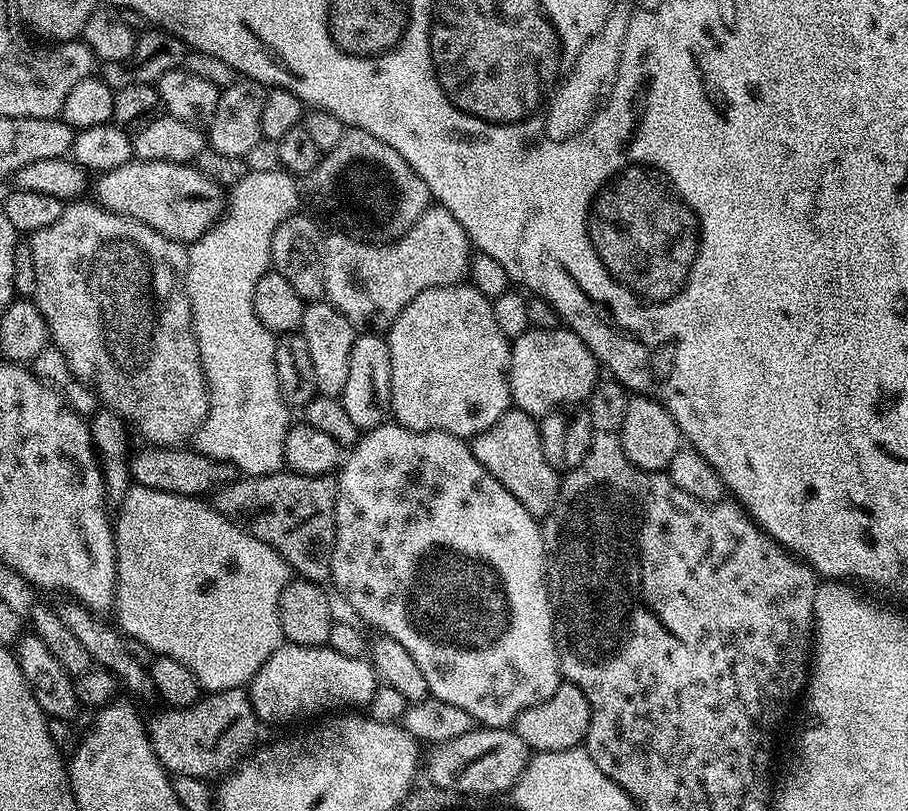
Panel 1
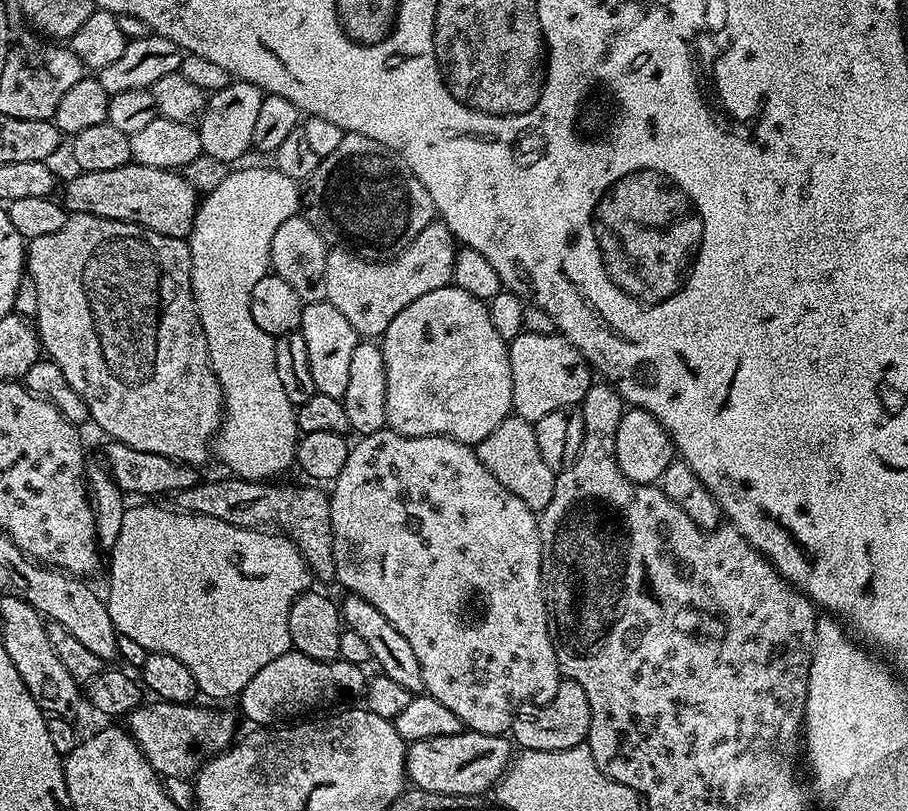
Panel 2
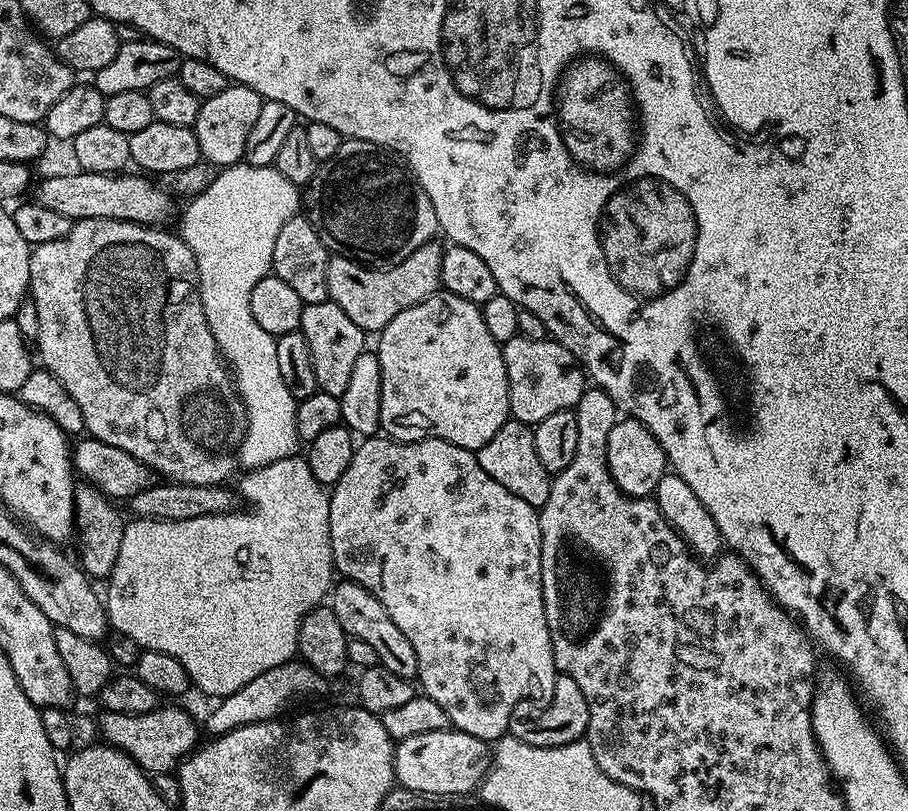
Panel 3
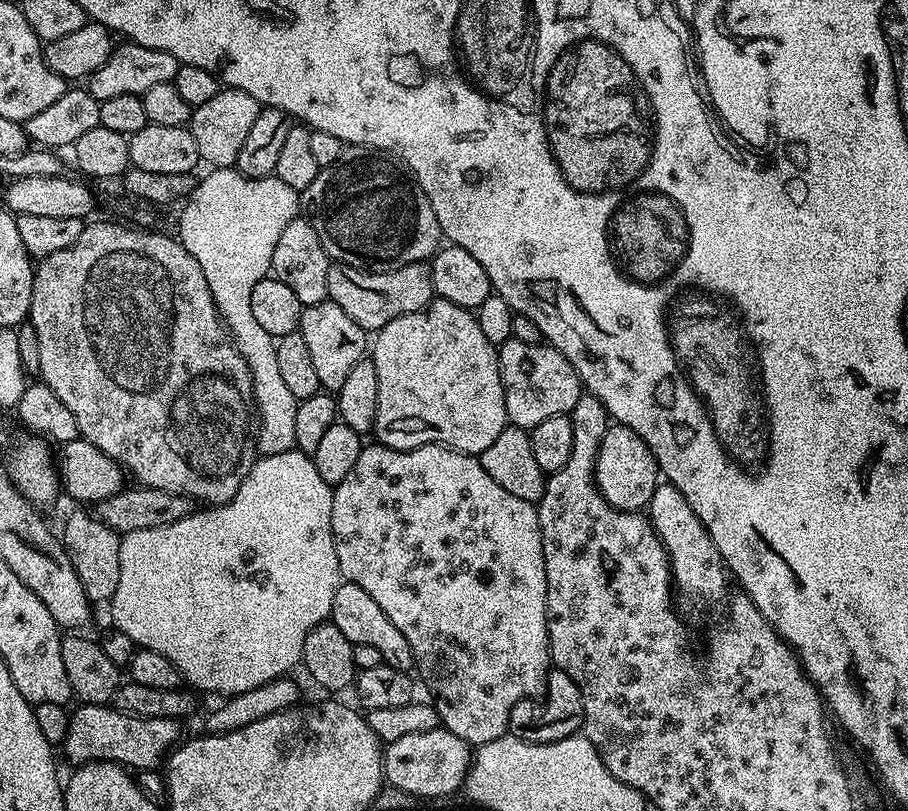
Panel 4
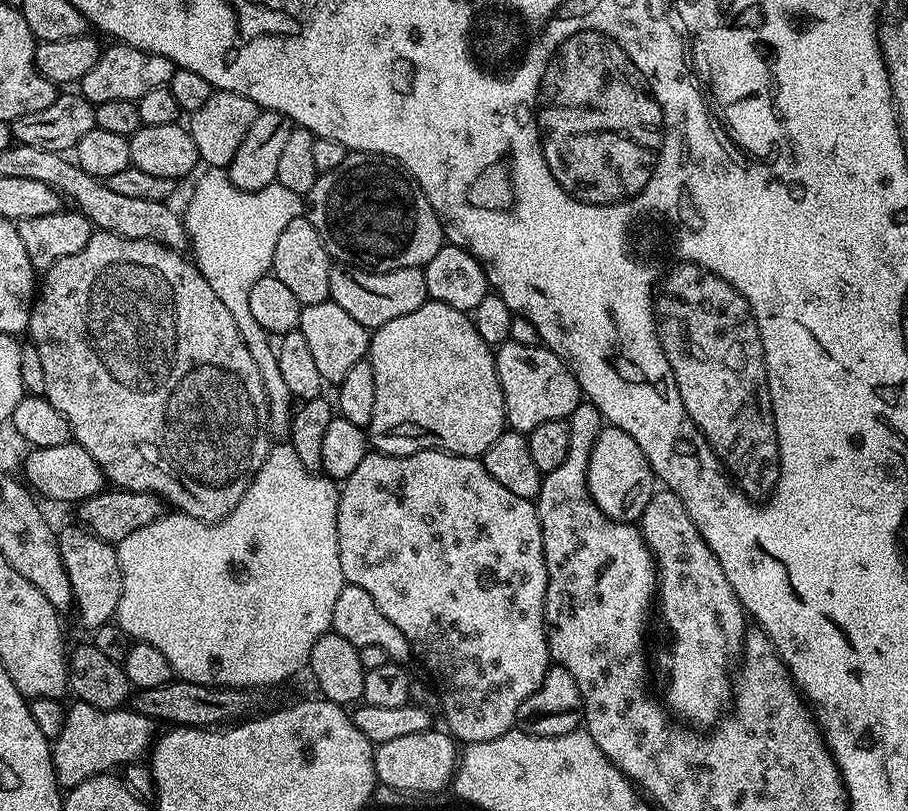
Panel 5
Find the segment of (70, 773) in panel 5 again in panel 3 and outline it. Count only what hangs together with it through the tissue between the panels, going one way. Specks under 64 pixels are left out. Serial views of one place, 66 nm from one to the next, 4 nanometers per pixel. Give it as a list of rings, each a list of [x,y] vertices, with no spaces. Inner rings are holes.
[[[158,706],[153,712],[146,714],[114,714],[104,712],[101,715],[100,732],[105,741],[112,747],[122,750],[140,768],[149,774],[158,772],[172,772],[179,769],[180,761],[184,760],[197,747],[196,724],[192,721],[192,716],[188,712],[183,712],[180,708],[164,708]]]

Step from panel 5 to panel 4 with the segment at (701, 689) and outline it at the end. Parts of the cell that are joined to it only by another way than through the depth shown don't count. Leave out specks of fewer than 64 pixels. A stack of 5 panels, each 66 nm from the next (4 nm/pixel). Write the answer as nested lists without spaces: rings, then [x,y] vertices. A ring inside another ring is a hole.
[[[667,482],[657,483],[654,494],[650,498],[646,515],[652,522],[652,531],[664,544],[668,551],[668,564],[672,568],[672,583],[675,591],[688,604],[696,608],[704,608],[707,604],[716,604],[724,596],[724,576],[726,569],[720,552],[714,546],[706,526],[690,510],[690,502],[682,498],[682,494],[674,485]]]

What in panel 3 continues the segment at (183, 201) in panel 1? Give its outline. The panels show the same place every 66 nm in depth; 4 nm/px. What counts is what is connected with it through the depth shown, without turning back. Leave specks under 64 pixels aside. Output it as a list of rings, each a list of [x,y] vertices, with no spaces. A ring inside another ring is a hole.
[[[71,170],[61,176],[48,176],[36,188],[35,203],[46,210],[54,210],[54,214],[66,214],[72,221],[89,220],[128,220],[131,224],[145,226],[163,225],[163,220],[172,216],[173,197],[144,174],[98,174]]]

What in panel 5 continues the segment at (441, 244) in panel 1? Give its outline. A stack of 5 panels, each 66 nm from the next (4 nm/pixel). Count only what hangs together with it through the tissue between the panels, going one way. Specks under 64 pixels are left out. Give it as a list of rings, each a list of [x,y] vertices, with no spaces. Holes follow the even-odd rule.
[[[348,264],[334,266],[330,270],[329,297],[354,318],[363,328],[375,330],[402,314],[418,310],[428,299],[423,268],[403,268],[393,272],[367,272],[364,268],[352,268]]]

